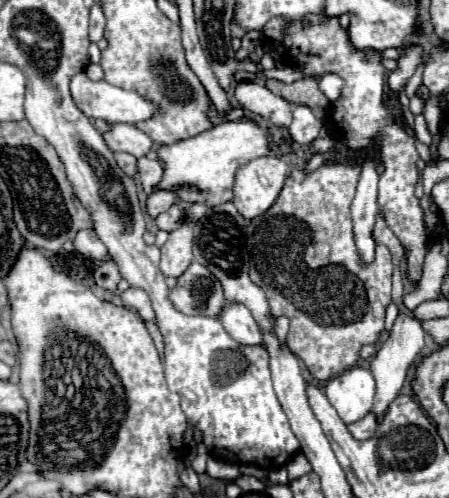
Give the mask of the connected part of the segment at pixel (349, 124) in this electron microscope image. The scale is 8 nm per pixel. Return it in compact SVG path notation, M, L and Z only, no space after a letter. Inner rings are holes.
M308 14L306 18L310 20L308 28L302 28L300 22L286 26L280 18L272 18L266 24L264 34L266 38L278 40L288 48L286 56L292 56L286 60L288 64L302 66L308 74L334 72L344 78L346 86L342 88L342 96L332 104L330 120L334 122L334 126L344 130L350 148L378 150L378 156L384 164L384 172L380 174L380 184L378 184L378 204L380 204L386 224L398 236L398 240L408 252L408 278L418 282L422 264L424 264L424 254L428 248L428 236L424 232L422 210L420 210L418 198L414 196L414 186L418 180L418 172L416 172L418 152L414 148L414 138L394 120L388 104L384 102L388 70L380 64L380 52L356 50L350 44L348 34L340 30L336 18L330 18L326 24L322 24L324 16ZM364 56L368 56L368 60L364 60Z

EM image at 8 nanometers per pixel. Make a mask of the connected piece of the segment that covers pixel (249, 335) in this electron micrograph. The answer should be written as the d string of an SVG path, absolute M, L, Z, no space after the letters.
M228 302L222 308L222 316L220 316L222 326L226 328L226 332L242 346L254 346L254 344L262 344L262 334L258 330L258 324L254 322L250 310L244 304L234 304Z

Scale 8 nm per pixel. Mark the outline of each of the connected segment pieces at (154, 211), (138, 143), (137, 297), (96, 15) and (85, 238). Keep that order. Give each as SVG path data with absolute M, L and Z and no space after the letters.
M156 190L148 196L148 214L156 218L158 214L166 212L172 204L176 204L176 194L172 190Z
M112 124L112 130L104 134L104 140L110 150L122 150L134 154L136 158L146 156L154 146L152 138L148 138L148 134L144 134L132 124Z
M130 286L126 292L122 292L120 298L122 298L122 302L124 302L126 306L136 308L146 322L148 322L148 320L154 320L154 310L150 308L150 298L148 298L148 294L146 294L144 290Z
M96 2L90 10L90 40L98 42L102 38L102 32L104 32L104 10L102 4Z
M80 230L80 234L74 238L74 250L90 260L104 260L108 256L106 246L100 242L100 238L96 238L94 230Z

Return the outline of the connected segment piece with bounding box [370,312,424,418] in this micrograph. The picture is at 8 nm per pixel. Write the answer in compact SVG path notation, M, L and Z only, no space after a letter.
M400 312L390 334L388 334L388 340L380 346L380 350L376 352L376 356L372 358L370 362L370 370L376 378L376 400L374 400L374 412L378 418L382 418L390 406L390 402L398 396L404 380L406 380L406 372L410 368L410 364L416 360L420 348L424 346L424 328L422 328L422 320L416 318L416 316L410 316L410 314L404 314Z

